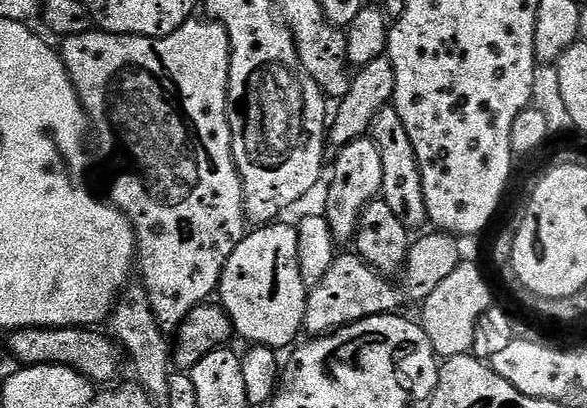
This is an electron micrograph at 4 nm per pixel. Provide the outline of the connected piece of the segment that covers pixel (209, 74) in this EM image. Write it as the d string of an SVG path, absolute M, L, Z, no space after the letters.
M190 18L186 20L183 26L179 26L179 30L175 30L171 34L166 36L117 36L114 32L103 32L100 30L90 30L83 34L75 34L74 36L64 37L60 41L59 51L61 53L61 60L65 63L65 69L67 74L71 78L71 82L75 86L77 96L81 100L81 105L85 107L85 114L89 117L89 123L92 131L97 131L97 144L101 147L101 160L105 163L105 168L109 171L109 176L113 179L113 185L110 186L109 192L111 197L111 203L114 208L118 208L122 214L133 223L133 232L137 236L137 251L139 253L139 272L143 277L143 283L147 294L149 295L149 301L153 307L153 313L155 318L159 322L159 326L166 334L176 333L181 323L187 318L189 314L200 304L206 303L211 296L218 291L218 284L221 278L221 272L224 267L227 266L227 260L231 258L232 251L239 246L240 242L247 235L247 221L245 218L245 195L243 194L243 186L241 185L241 176L237 172L237 167L233 161L233 139L231 138L231 126L229 125L229 109L227 107L227 101L229 98L229 35L224 26L218 21L200 18Z

